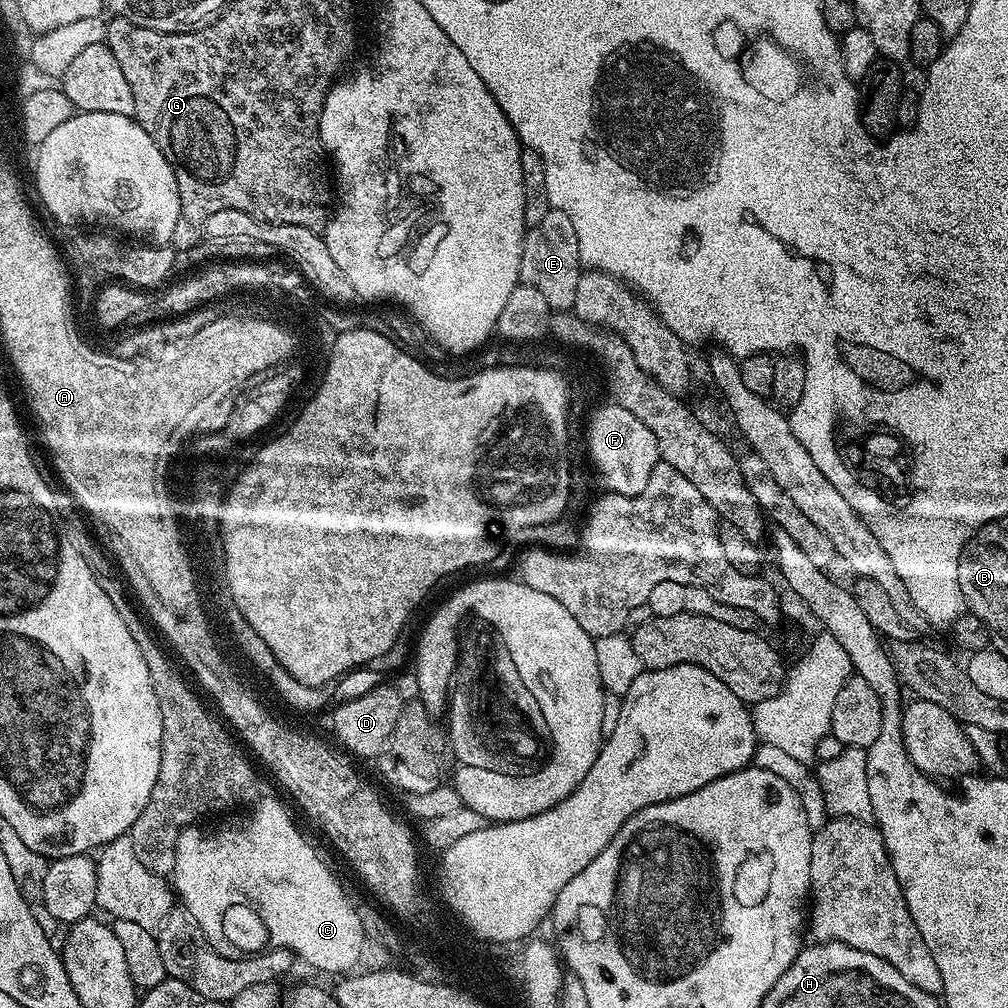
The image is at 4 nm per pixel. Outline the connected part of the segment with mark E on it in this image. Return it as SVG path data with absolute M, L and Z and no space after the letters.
M549 207L541 224L531 225L524 233L521 281L538 290L548 309L556 314L567 313L574 306L576 287L582 275L578 238L579 235L574 234L570 218L566 218L562 210L553 207Z

